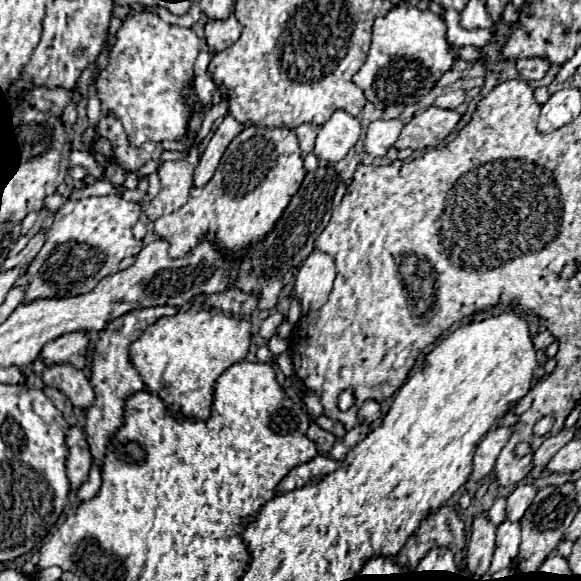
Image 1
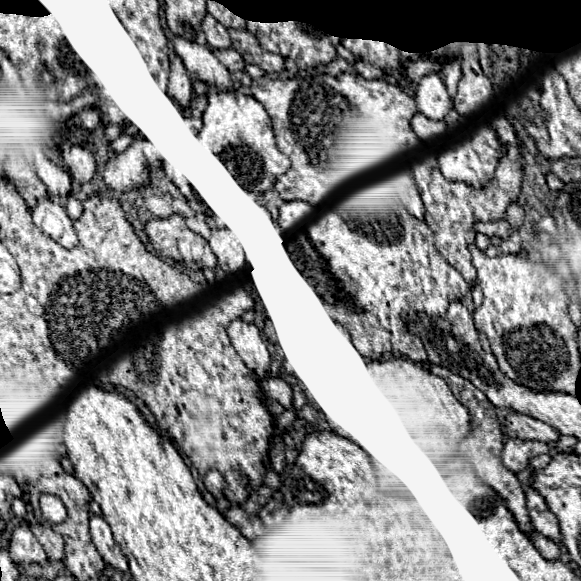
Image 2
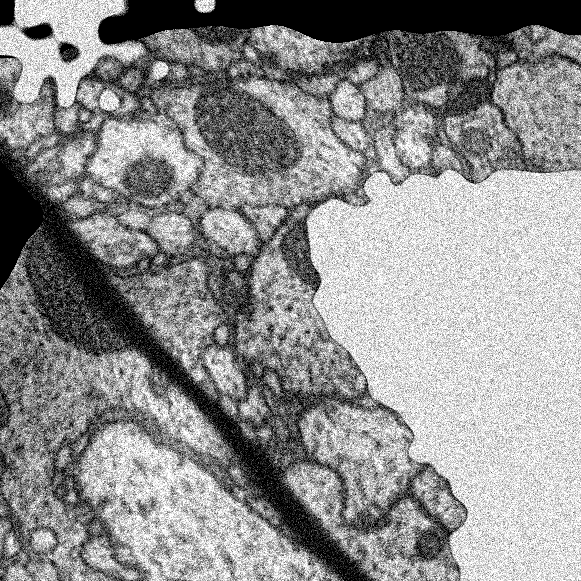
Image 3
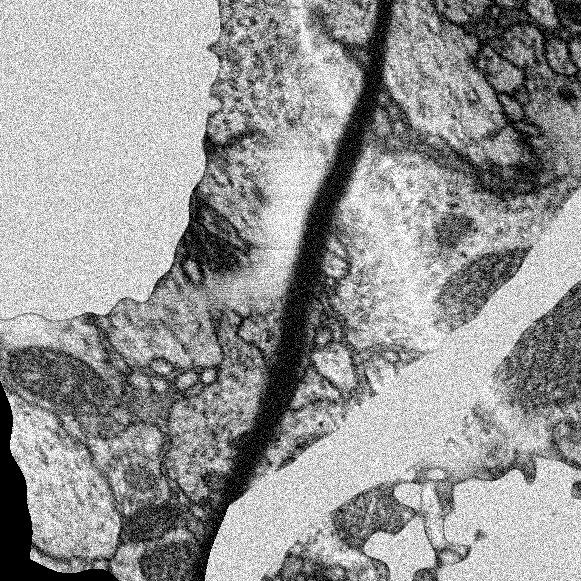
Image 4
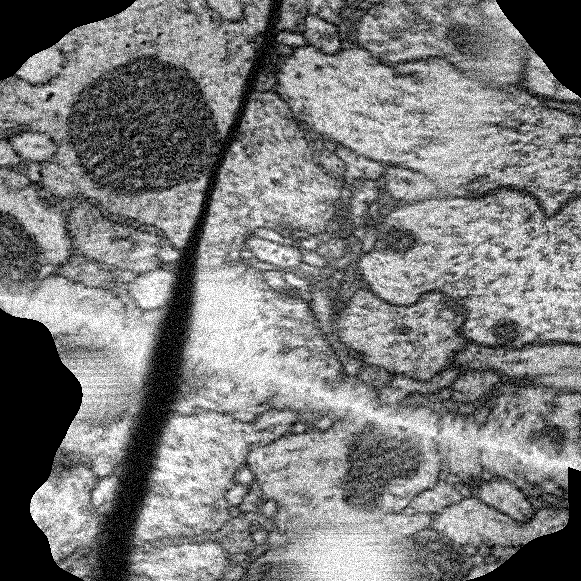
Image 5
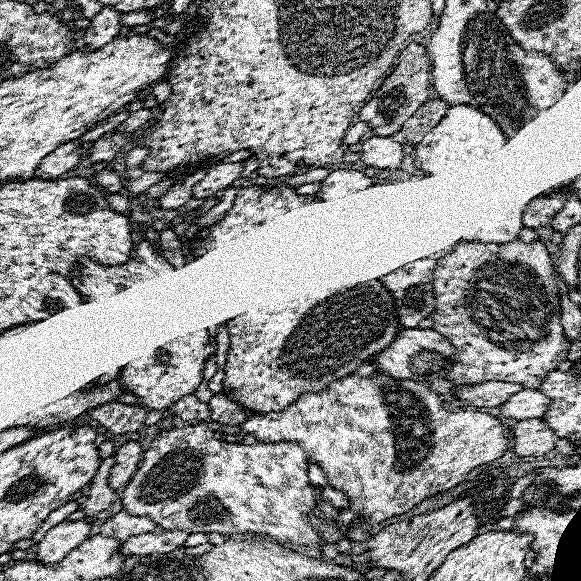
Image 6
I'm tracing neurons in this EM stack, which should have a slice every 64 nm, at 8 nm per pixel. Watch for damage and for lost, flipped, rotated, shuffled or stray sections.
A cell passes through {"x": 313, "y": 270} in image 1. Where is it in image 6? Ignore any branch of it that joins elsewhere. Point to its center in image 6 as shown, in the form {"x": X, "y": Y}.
{"x": 221, "y": 176}

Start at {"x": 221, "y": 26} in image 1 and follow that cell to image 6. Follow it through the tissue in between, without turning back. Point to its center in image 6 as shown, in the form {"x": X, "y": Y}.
{"x": 490, "y": 395}

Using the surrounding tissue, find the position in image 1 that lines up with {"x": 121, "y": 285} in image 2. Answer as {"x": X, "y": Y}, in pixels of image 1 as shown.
{"x": 492, "y": 169}

